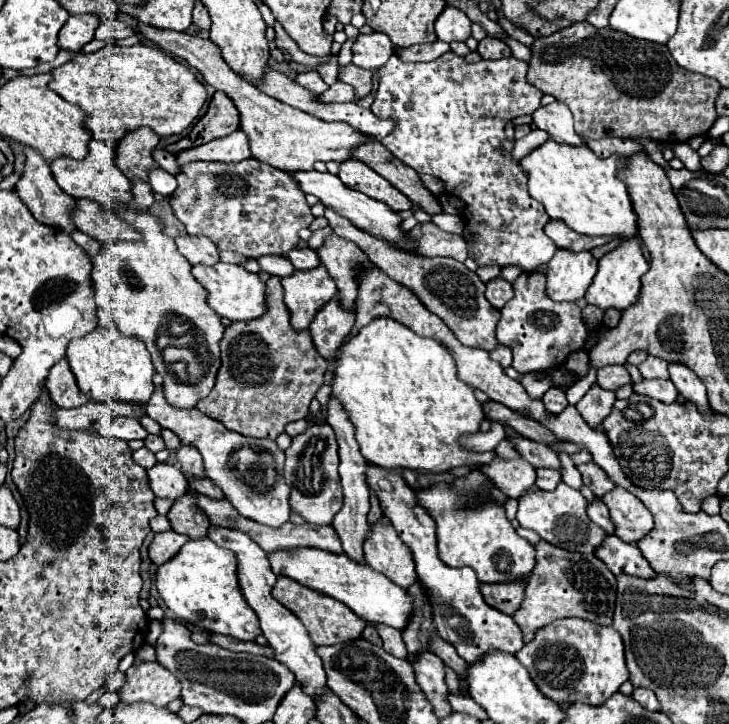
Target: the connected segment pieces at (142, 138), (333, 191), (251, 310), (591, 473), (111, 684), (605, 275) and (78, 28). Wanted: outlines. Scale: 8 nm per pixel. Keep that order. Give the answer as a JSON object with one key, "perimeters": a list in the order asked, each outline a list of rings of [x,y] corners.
{"perimeters":[[[[140,127],[130,131],[120,139],[116,151],[116,163],[128,179],[140,177],[148,181],[148,167],[154,167],[152,149],[158,145],[160,137],[150,131],[150,127]]],[[[312,169],[312,171],[294,171],[294,173],[290,173],[290,175],[292,175],[292,179],[298,183],[298,187],[300,187],[306,195],[318,197],[324,207],[328,207],[328,209],[332,209],[334,213],[338,213],[338,215],[350,219],[356,227],[360,227],[360,229],[364,229],[364,231],[368,231],[368,233],[372,233],[372,235],[376,235],[376,237],[382,237],[382,239],[386,239],[386,241],[390,241],[390,243],[396,243],[396,245],[402,247],[402,249],[414,251],[412,245],[406,243],[406,233],[400,231],[400,221],[402,221],[402,219],[400,219],[390,207],[386,207],[384,203],[378,203],[378,201],[366,197],[364,193],[358,193],[358,191],[346,187],[346,185],[340,181],[338,175],[332,175],[332,173],[328,173],[328,171],[326,171],[326,173],[320,173],[320,171],[316,171],[316,169]]],[[[218,261],[216,265],[194,265],[192,267],[192,275],[196,281],[202,283],[202,287],[206,289],[206,301],[208,305],[220,315],[226,317],[230,321],[250,321],[256,319],[264,313],[264,291],[266,285],[258,279],[258,275],[248,273],[242,265],[230,265],[230,263],[222,263]]],[[[586,463],[582,467],[578,467],[582,479],[584,479],[584,485],[592,489],[592,493],[596,497],[602,497],[604,493],[612,491],[614,489],[614,483],[610,483],[610,479],[606,479],[606,473],[596,465],[596,463]]],[[[120,671],[110,673],[110,675],[106,677],[106,683],[104,683],[104,687],[106,687],[108,691],[118,691],[122,685],[124,685],[124,673],[120,673]]],[[[626,237],[620,241],[620,245],[612,251],[608,251],[604,257],[600,257],[598,261],[598,273],[590,285],[590,289],[586,291],[586,299],[592,305],[598,305],[600,309],[620,309],[624,311],[626,307],[630,307],[634,301],[638,301],[638,293],[640,293],[640,277],[648,271],[648,261],[640,249],[640,239],[636,237]]],[[[82,13],[82,15],[70,17],[58,35],[60,49],[78,53],[82,45],[94,39],[94,33],[100,27],[100,23],[102,19],[98,15],[94,17],[94,13]]]]}

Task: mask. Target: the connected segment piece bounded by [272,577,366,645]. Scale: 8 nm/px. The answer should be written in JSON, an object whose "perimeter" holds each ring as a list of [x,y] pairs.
{"perimeter":[[[278,577],[274,589],[272,589],[272,597],[276,601],[280,601],[286,609],[290,609],[302,621],[310,639],[316,645],[334,645],[334,643],[342,643],[348,639],[356,639],[362,635],[362,631],[366,627],[366,621],[358,619],[358,615],[354,615],[344,603],[338,603],[336,599],[326,597],[314,589],[308,589],[288,577]]]}

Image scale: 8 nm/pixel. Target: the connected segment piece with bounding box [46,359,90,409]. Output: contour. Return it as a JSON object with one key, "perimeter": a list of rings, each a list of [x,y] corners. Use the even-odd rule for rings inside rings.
{"perimeter":[[[66,359],[58,361],[52,369],[50,375],[46,377],[46,389],[52,397],[52,401],[62,407],[62,409],[72,409],[72,407],[80,407],[84,403],[88,403],[90,399],[86,395],[82,395],[82,391],[76,385],[74,373],[70,371]]]}

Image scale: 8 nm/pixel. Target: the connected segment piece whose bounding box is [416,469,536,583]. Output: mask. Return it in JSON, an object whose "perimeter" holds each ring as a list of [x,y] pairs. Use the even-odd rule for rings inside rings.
{"perimeter":[[[472,469],[468,475],[454,479],[452,483],[436,483],[428,489],[416,491],[418,505],[426,509],[426,513],[438,525],[438,555],[448,567],[472,567],[478,575],[480,583],[502,583],[520,577],[528,577],[534,567],[534,547],[516,535],[514,527],[506,519],[504,505],[490,499],[486,503],[466,505],[470,491],[482,489],[490,479]]]}

